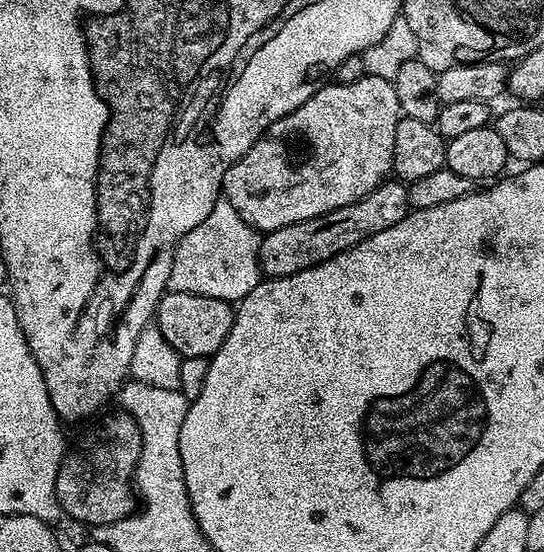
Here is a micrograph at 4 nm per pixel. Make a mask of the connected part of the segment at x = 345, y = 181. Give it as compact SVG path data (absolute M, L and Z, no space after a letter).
M366 76L355 80L355 84L343 84L334 81L333 86L329 85L318 86L316 92L311 96L311 100L299 104L299 108L295 108L295 112L271 123L259 136L259 140L255 140L255 144L251 144L248 152L239 160L235 160L235 164L231 164L231 168L227 168L227 172L221 181L224 201L229 202L231 208L235 208L235 212L239 212L239 216L243 216L243 220L247 220L247 224L251 224L254 230L258 232L278 230L287 224L299 224L303 220L311 220L315 216L335 212L335 208L343 208L347 204L357 202L360 198L365 198L367 192L371 192L380 182L386 181L390 177L393 169L393 153L395 152L395 128L397 122L403 117L392 81L388 78Z

